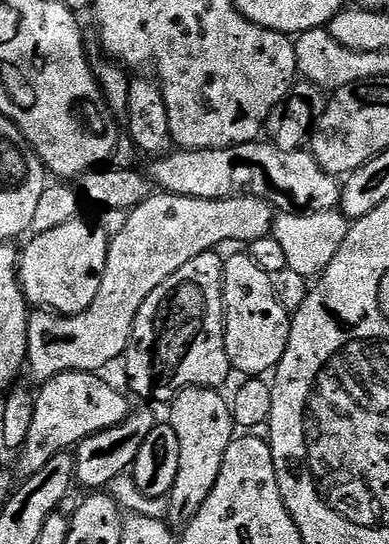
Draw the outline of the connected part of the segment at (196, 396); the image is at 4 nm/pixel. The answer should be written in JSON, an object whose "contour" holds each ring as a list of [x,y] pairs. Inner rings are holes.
{"contour":[[[192,386],[186,390],[180,390],[168,407],[169,418],[167,424],[175,428],[175,436],[179,436],[179,476],[175,476],[175,484],[167,495],[169,503],[169,525],[173,528],[184,528],[189,521],[197,515],[199,508],[203,506],[203,500],[211,496],[211,488],[215,488],[215,480],[219,480],[223,468],[223,456],[227,448],[233,443],[235,427],[233,424],[233,408],[228,397],[221,395],[222,391],[207,386]]]}

